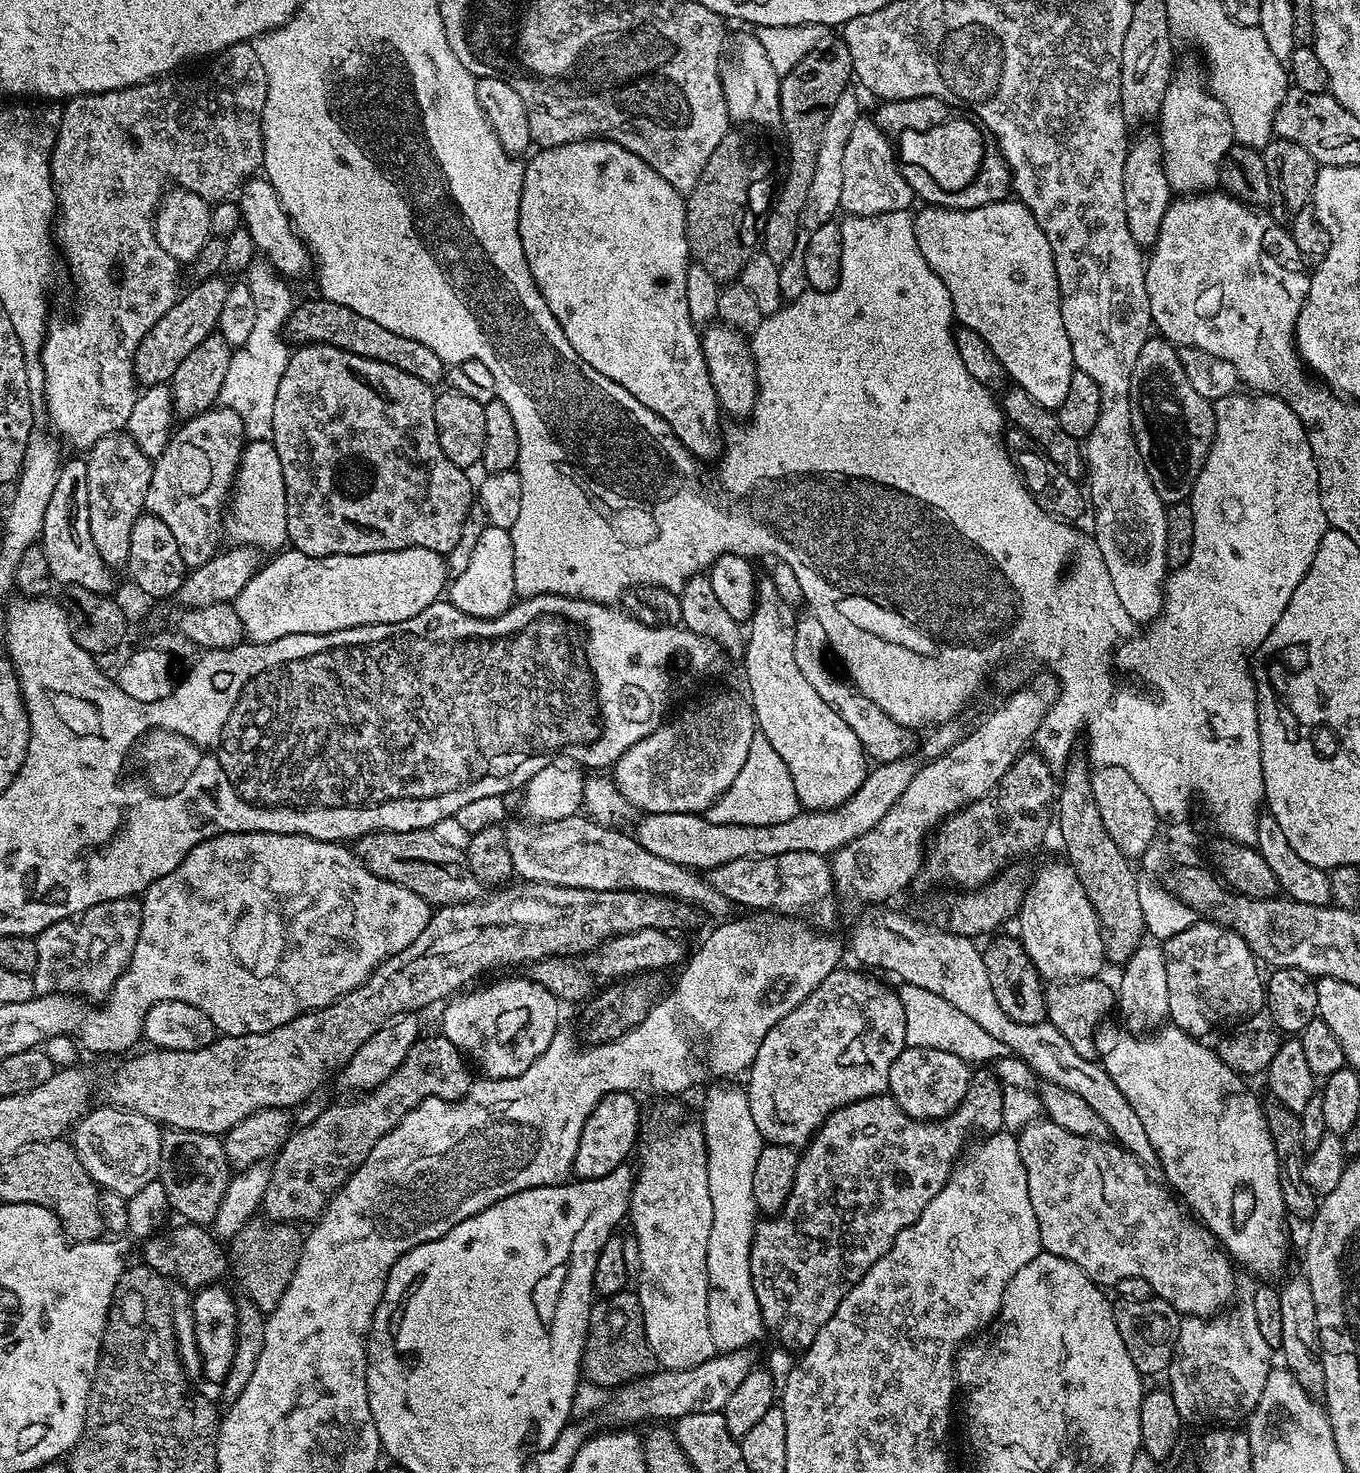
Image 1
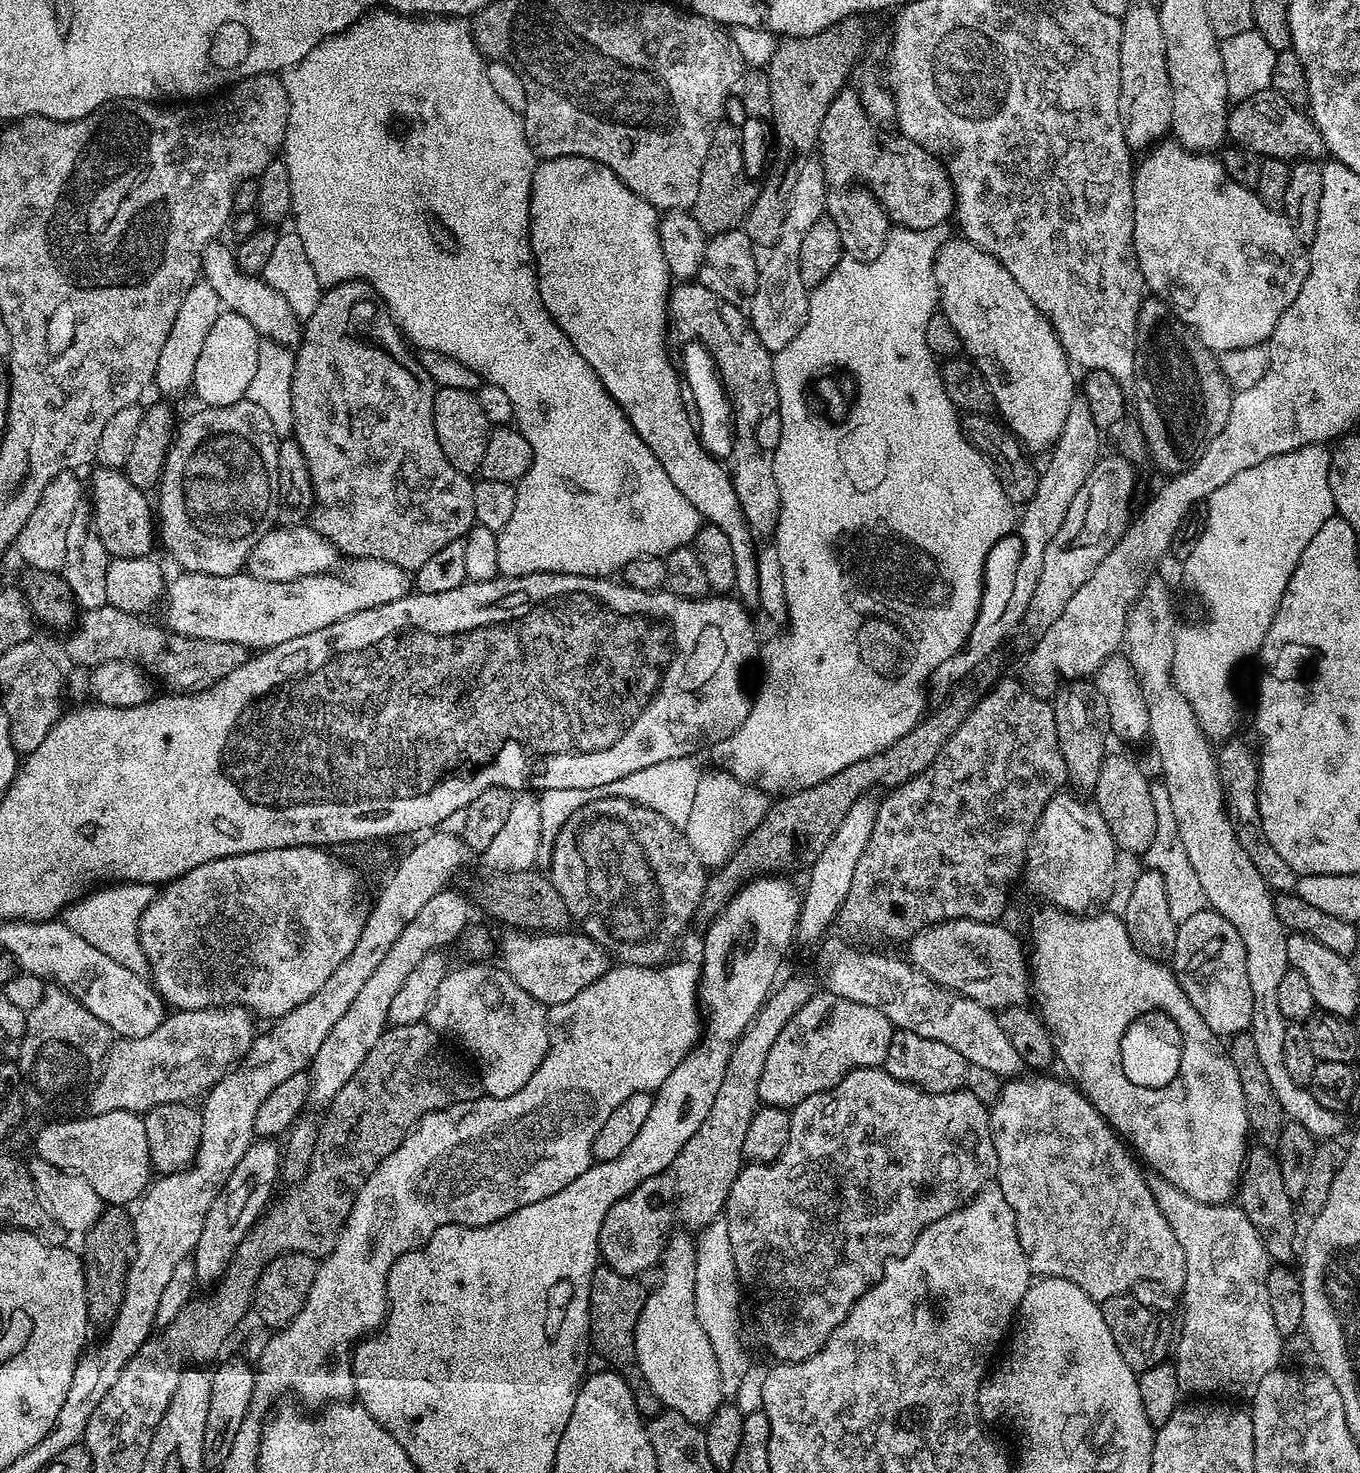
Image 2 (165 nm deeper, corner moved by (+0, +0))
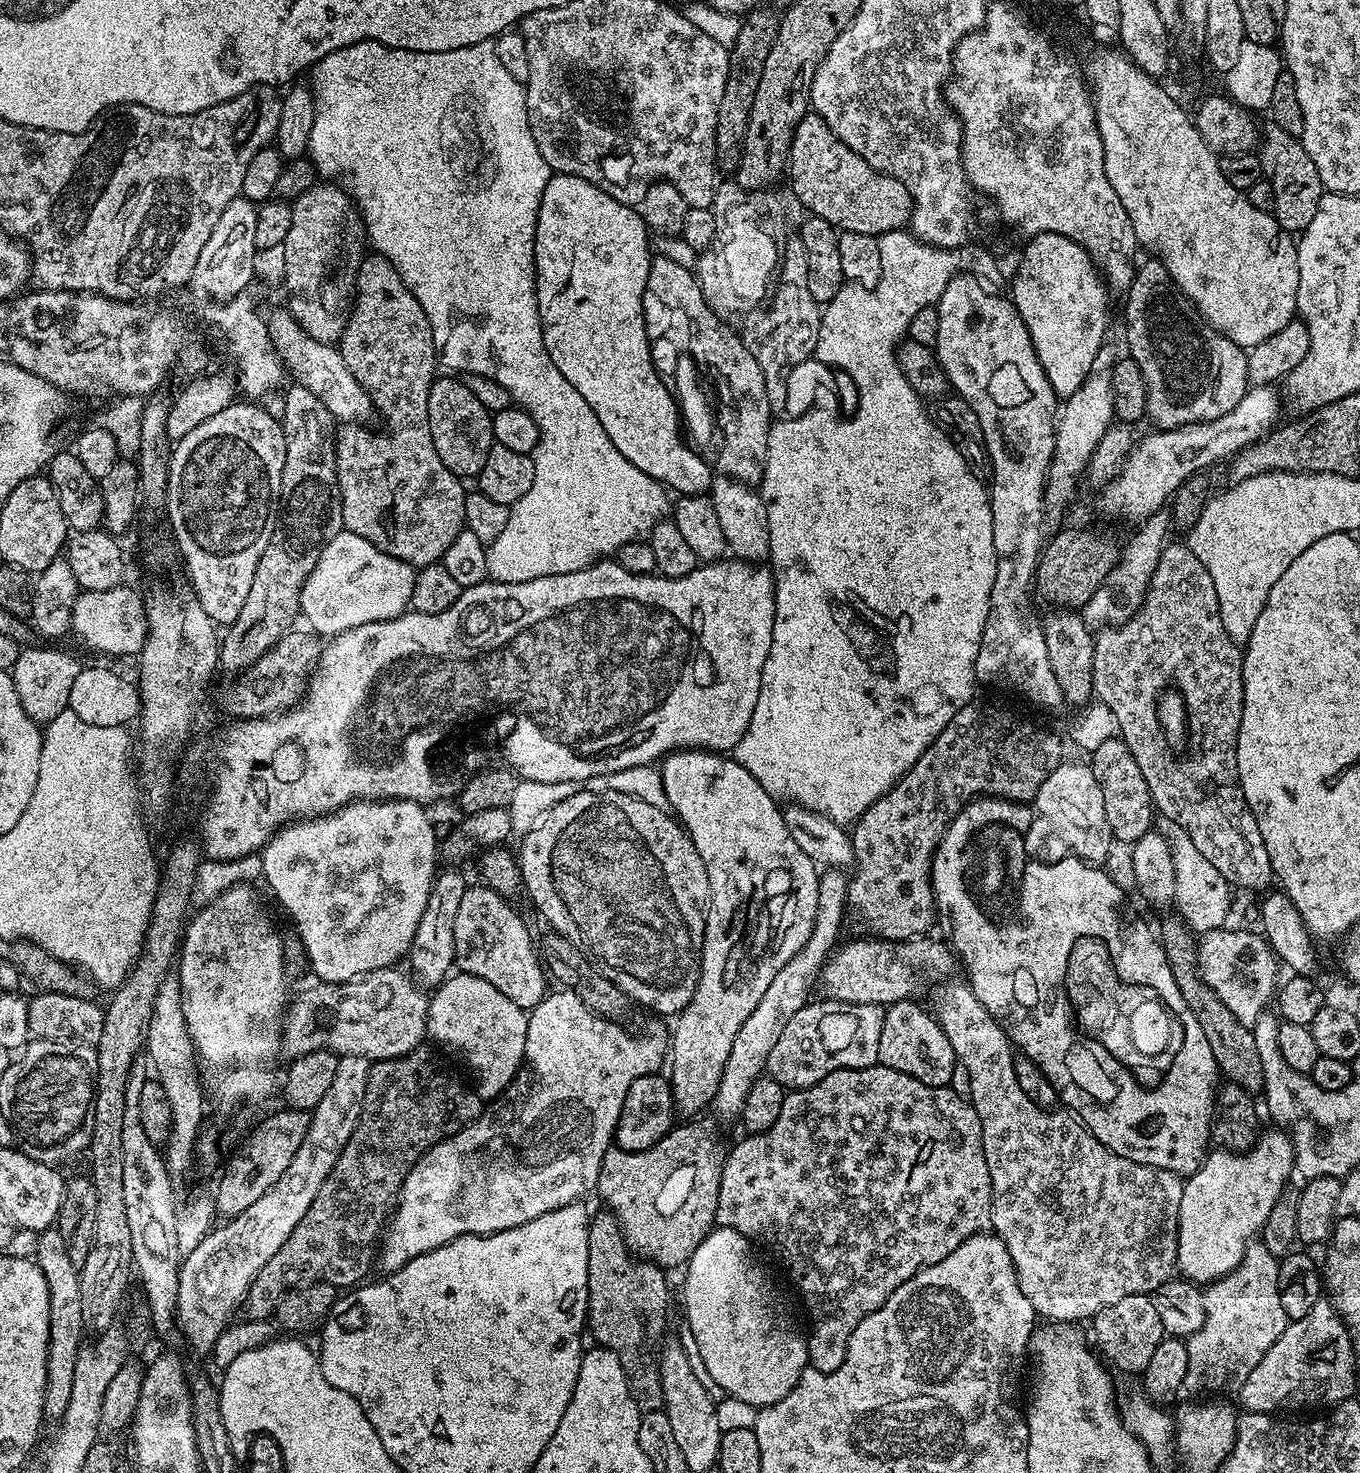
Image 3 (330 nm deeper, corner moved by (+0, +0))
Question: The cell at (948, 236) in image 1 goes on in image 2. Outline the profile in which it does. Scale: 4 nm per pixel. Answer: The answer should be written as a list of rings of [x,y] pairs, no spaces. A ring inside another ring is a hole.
[[[949,238],[936,251],[934,278],[939,311],[950,318],[950,326],[958,330],[961,349],[984,375],[999,419],[1029,453],[1047,453],[1062,434],[1062,426],[1066,426],[1066,414],[1070,414],[1070,406],[1078,398],[1078,380],[1072,377],[1073,365],[1052,323],[1040,313],[1034,302],[1030,302],[1026,290],[1022,290],[1022,286],[1010,278],[1006,266],[1002,266],[998,258],[983,252],[966,239]]]

